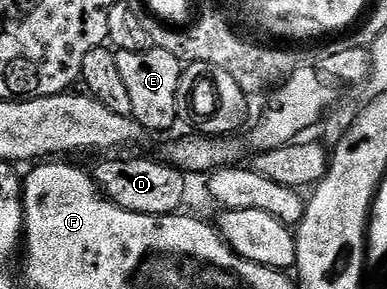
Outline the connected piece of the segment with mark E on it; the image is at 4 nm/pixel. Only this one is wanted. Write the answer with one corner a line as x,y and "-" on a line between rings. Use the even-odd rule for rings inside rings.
160,47
147,51
115,51
117,70
121,73
129,101
133,105
130,117
140,124
144,132
167,131
180,118
177,89
181,85
184,63
173,53

